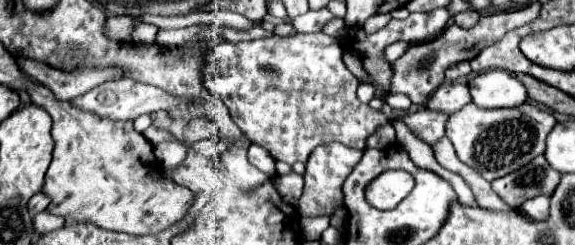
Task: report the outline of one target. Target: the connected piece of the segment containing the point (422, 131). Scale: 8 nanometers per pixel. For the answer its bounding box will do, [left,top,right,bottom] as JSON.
[402,108,450,144]

